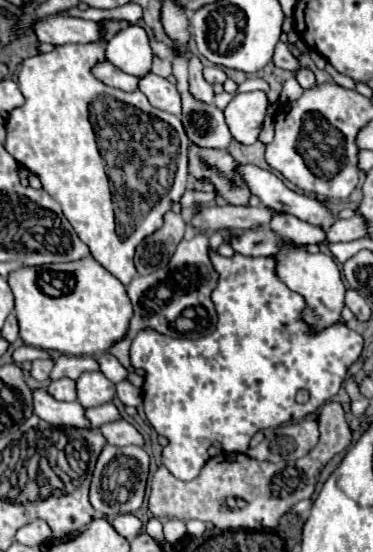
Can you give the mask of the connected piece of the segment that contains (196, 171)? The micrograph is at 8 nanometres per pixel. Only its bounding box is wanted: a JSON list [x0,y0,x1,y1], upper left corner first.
[190,148,250,204]

